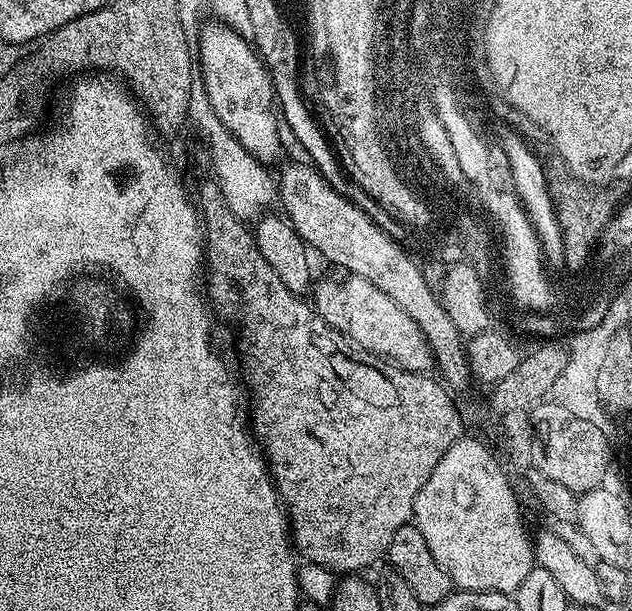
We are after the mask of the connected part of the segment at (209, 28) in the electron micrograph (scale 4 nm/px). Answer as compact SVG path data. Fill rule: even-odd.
M205 23L200 26L201 38L195 41L195 57L199 62L199 83L211 99L215 115L243 143L247 152L266 163L281 153L279 113L275 108L272 80L264 61L257 56L252 44L237 30L224 23Z

